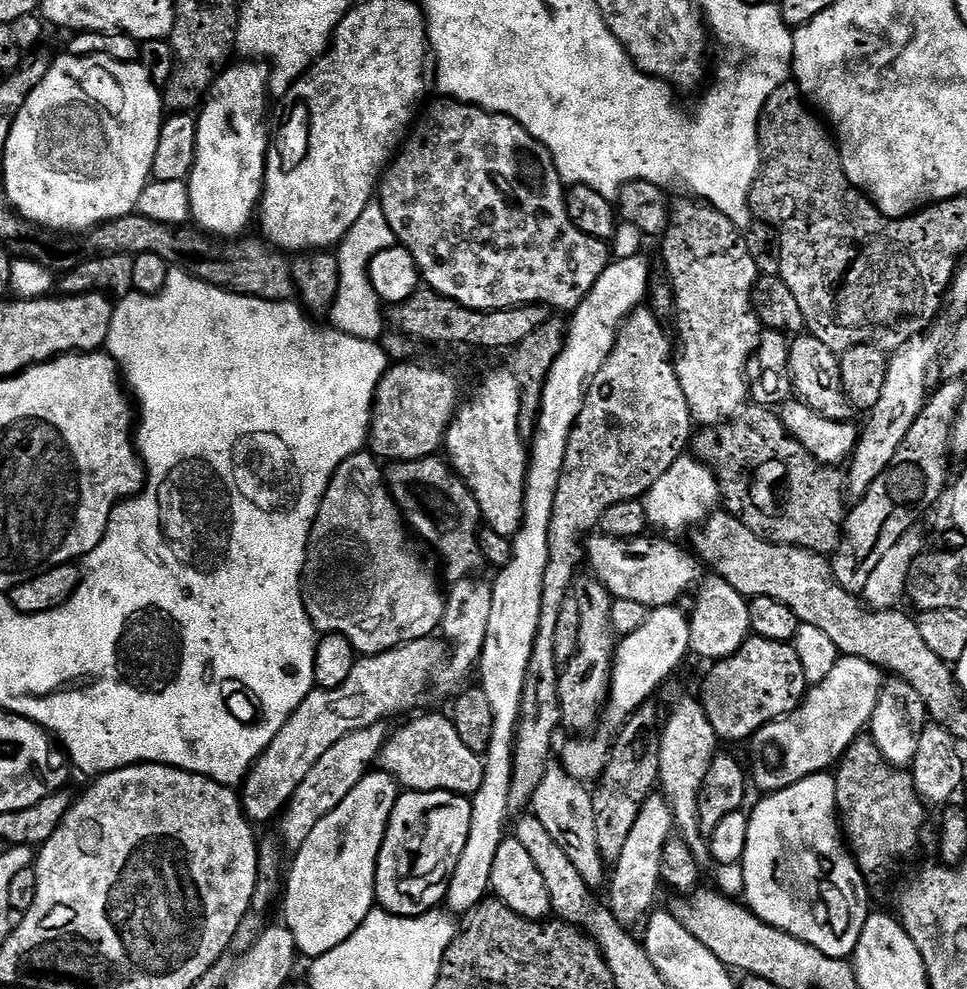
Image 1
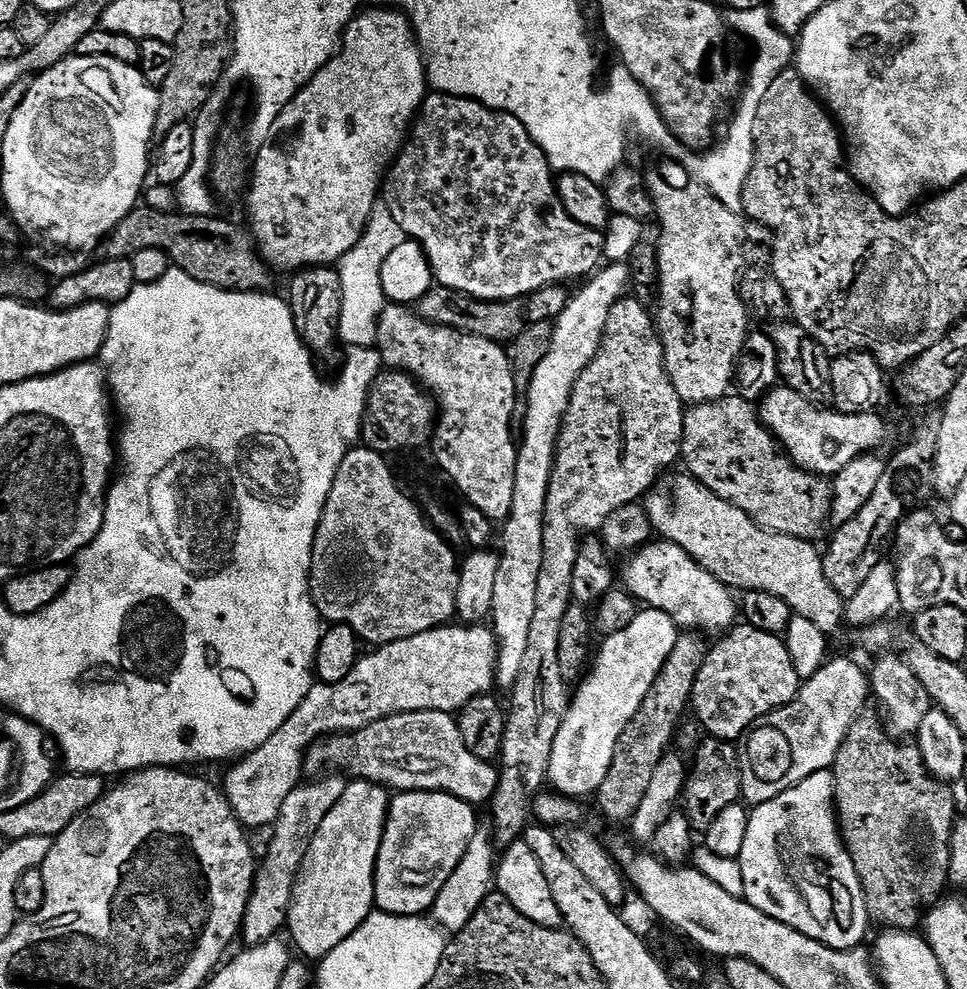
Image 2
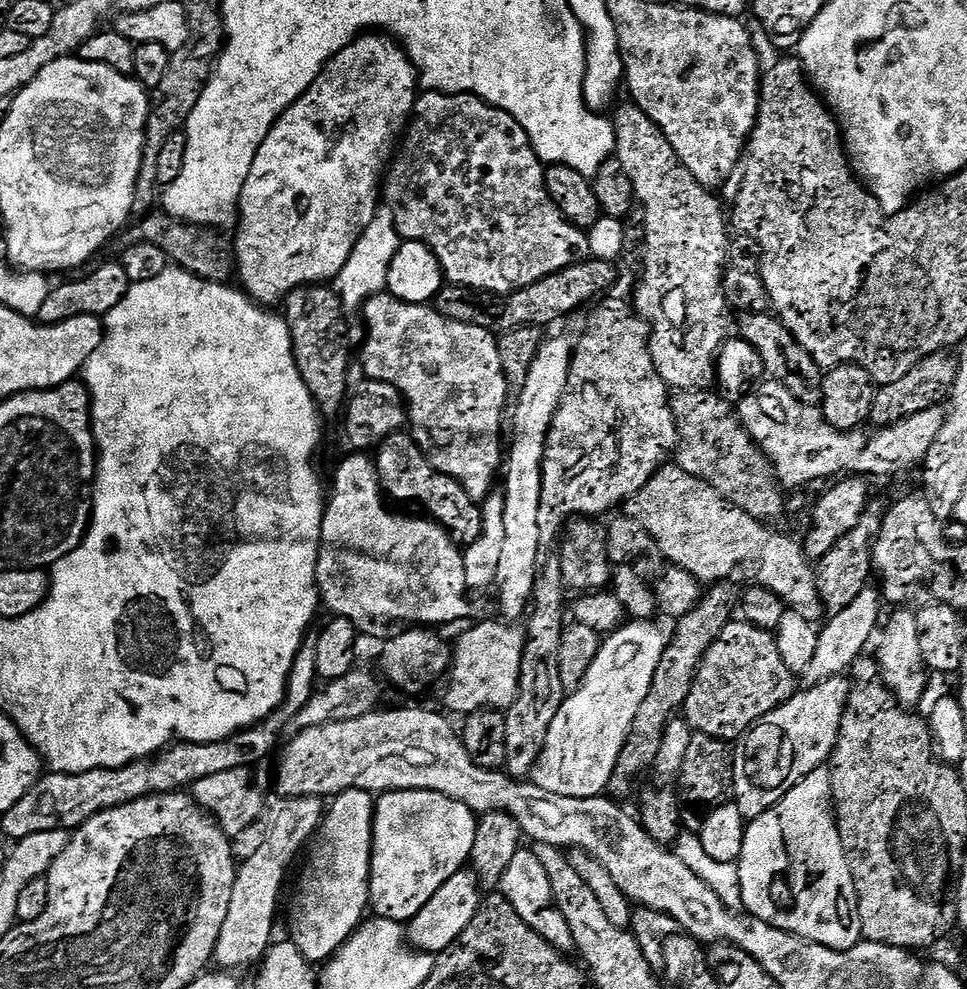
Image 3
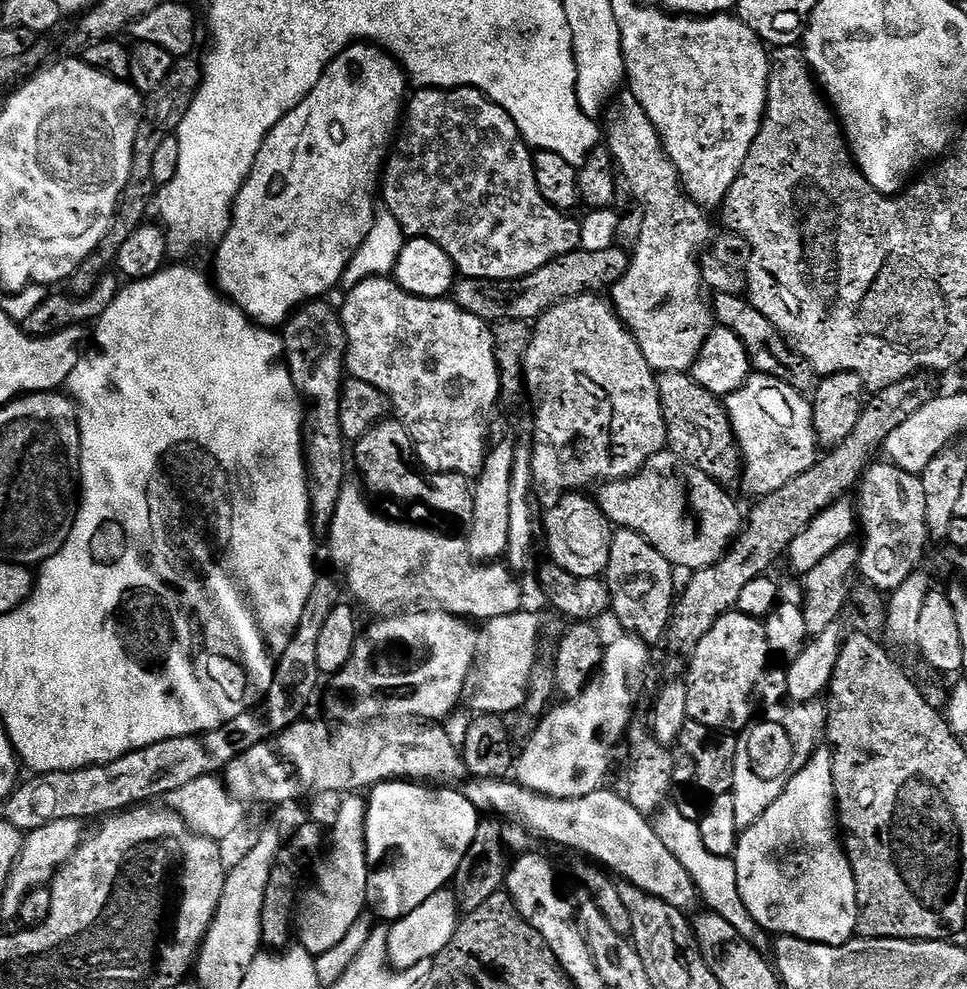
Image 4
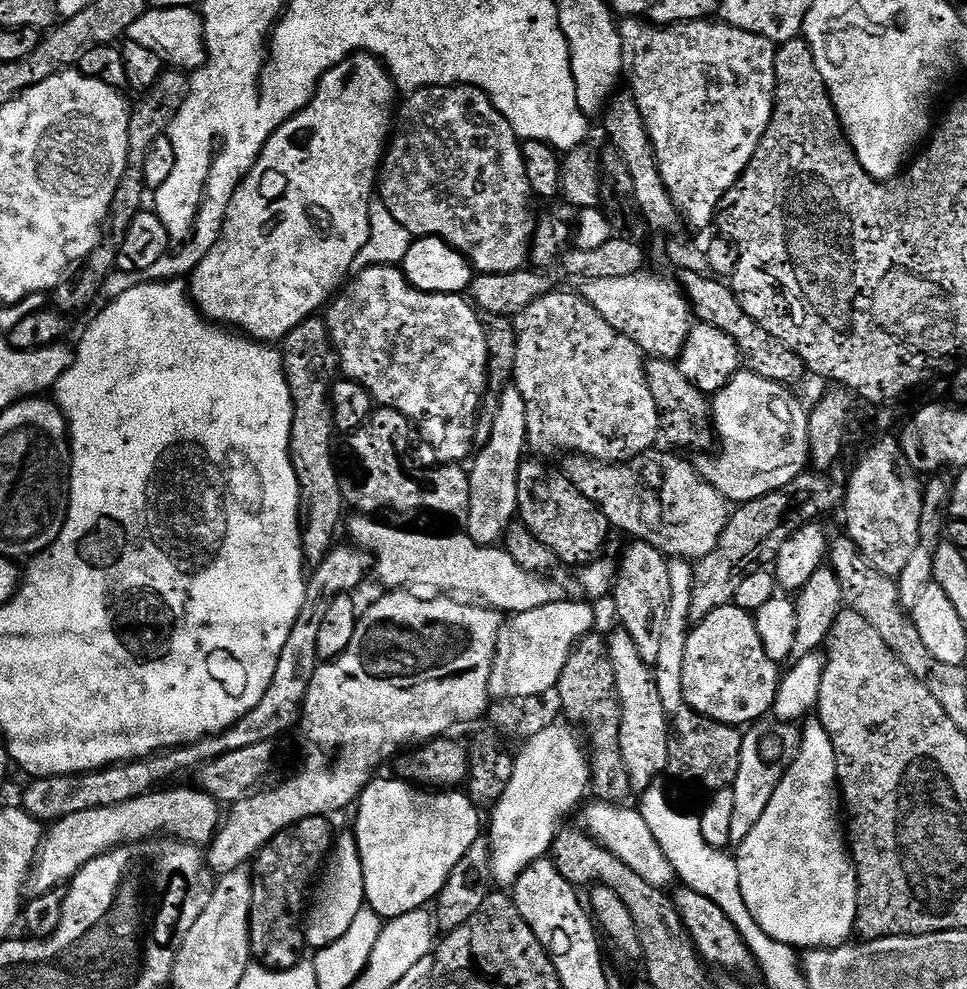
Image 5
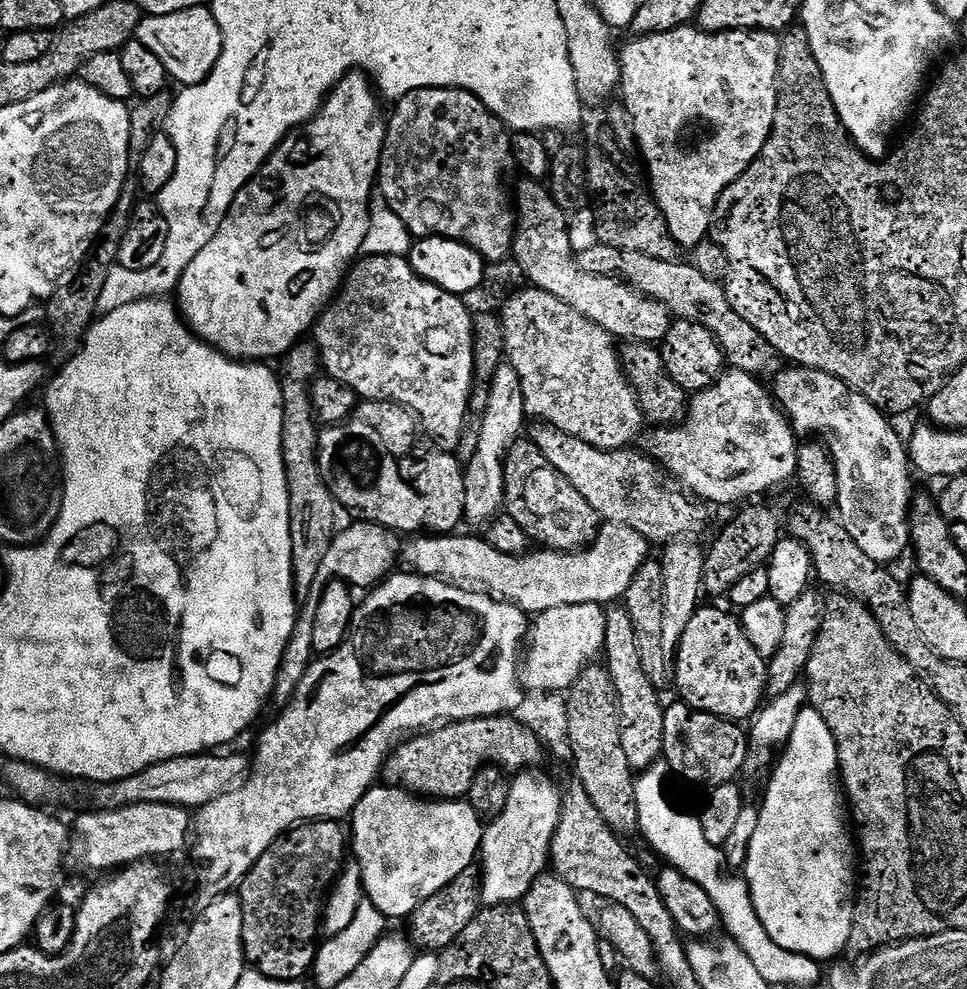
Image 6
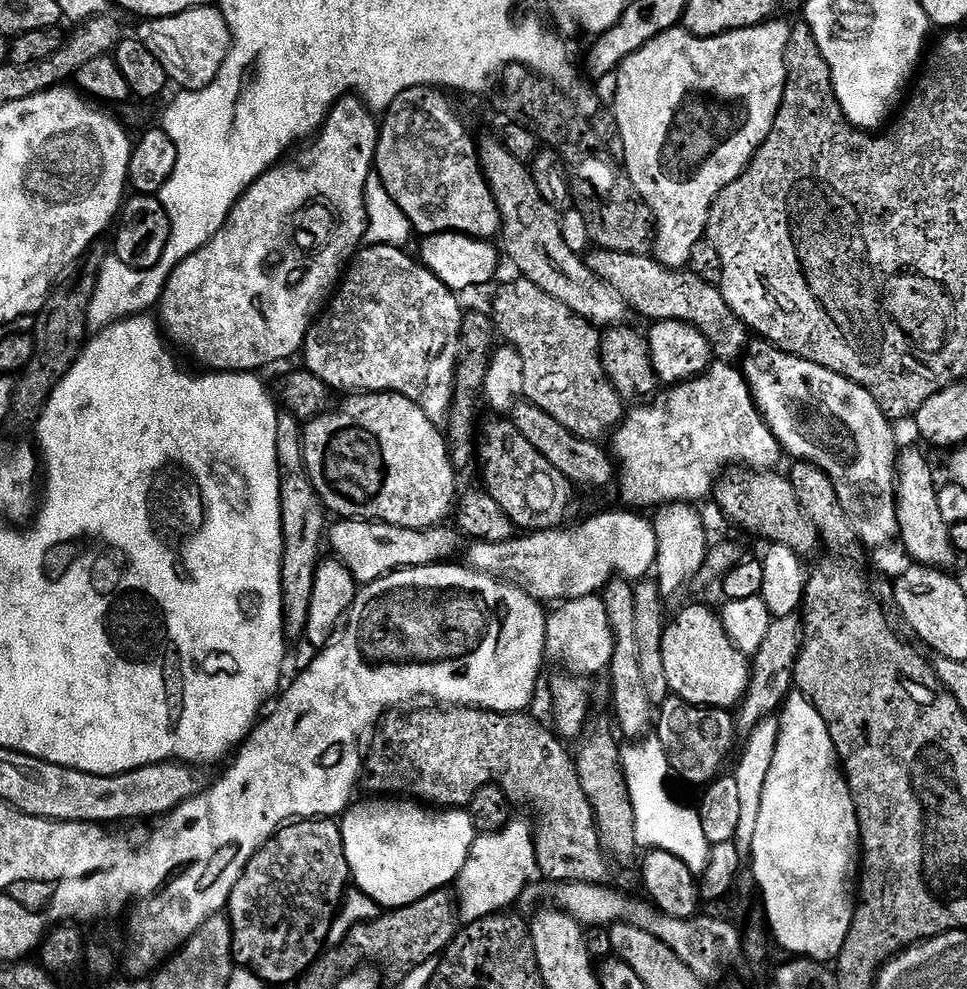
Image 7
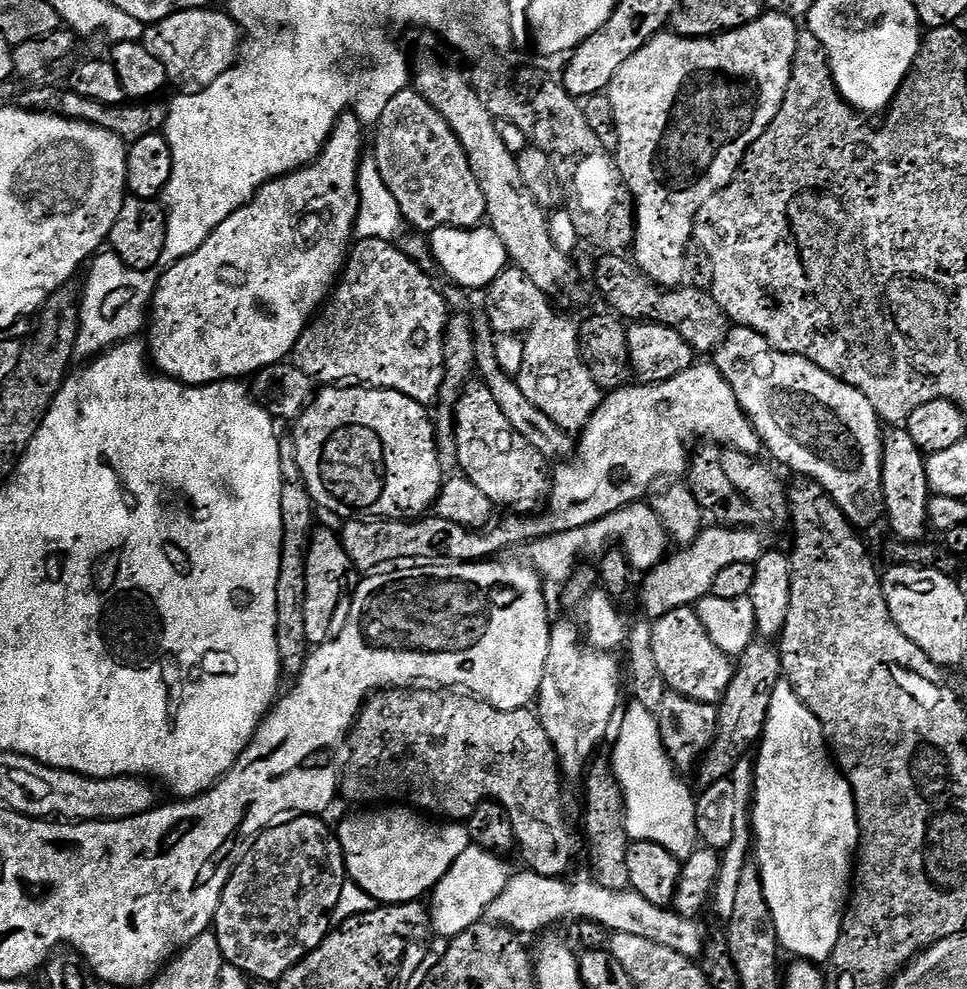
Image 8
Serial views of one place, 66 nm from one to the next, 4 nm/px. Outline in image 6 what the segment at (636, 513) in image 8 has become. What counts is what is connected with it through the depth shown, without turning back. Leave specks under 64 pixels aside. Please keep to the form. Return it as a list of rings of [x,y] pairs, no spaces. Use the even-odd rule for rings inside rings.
[[[601,523],[599,532],[593,537],[591,544],[583,550],[575,552],[554,552],[551,550],[529,551],[523,556],[502,554],[502,550],[494,550],[487,539],[476,536],[460,536],[461,534],[424,534],[412,538],[402,548],[402,560],[409,564],[413,573],[422,576],[434,576],[437,580],[447,580],[472,590],[487,592],[497,600],[506,600],[518,606],[526,614],[539,614],[546,610],[554,610],[563,604],[598,604],[611,605],[623,597],[624,591],[630,586],[634,574],[649,559],[649,541],[642,538],[630,526],[621,524]]]

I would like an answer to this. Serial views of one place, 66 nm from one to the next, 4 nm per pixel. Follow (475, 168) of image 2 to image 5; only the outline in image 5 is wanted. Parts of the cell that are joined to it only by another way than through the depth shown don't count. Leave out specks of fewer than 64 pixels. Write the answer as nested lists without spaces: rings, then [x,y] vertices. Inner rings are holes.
[[[453,84],[447,88],[420,88],[416,92],[407,93],[403,100],[395,113],[394,127],[378,173],[378,196],[384,201],[386,210],[390,210],[390,214],[394,214],[394,218],[398,218],[398,222],[402,222],[402,226],[406,226],[406,230],[412,233],[413,237],[442,238],[442,242],[446,242],[454,250],[461,252],[477,273],[506,274],[517,272],[519,268],[525,267],[530,260],[532,234],[536,231],[538,220],[537,217],[532,217],[534,197],[530,178],[526,178],[526,162],[522,158],[520,149],[522,141],[510,126],[510,122],[506,122],[506,118],[493,106],[492,100],[481,88],[471,88],[468,84]]]

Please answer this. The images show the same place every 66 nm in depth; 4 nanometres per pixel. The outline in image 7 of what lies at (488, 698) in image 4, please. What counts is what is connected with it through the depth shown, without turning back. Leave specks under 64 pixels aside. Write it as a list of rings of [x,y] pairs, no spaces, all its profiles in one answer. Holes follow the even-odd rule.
[[[583,596],[577,600],[565,600],[556,613],[547,617],[548,628],[544,646],[549,657],[560,656],[567,671],[573,676],[592,678],[595,672],[602,673],[609,667],[615,638],[607,622],[606,607],[601,597]]]

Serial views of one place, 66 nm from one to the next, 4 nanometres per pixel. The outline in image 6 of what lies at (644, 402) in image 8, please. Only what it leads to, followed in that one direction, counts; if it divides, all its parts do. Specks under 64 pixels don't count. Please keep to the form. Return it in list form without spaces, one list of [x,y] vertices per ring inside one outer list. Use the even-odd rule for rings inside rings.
[[[725,371],[715,384],[691,397],[686,415],[679,426],[653,427],[652,433],[648,437],[643,437],[643,451],[651,456],[685,493],[709,505],[739,505],[741,502],[763,497],[760,496],[763,492],[768,492],[771,488],[786,483],[787,480],[791,481],[796,474],[798,438],[788,417],[780,411],[780,406],[771,391],[765,385],[763,388],[760,383],[757,377],[745,372]],[[358,520],[356,524],[337,531],[333,536],[330,548],[318,566],[317,577],[314,578],[313,589],[323,590],[331,580],[340,580],[355,589],[371,589],[385,579],[393,568],[400,554],[400,542],[397,535],[372,521]]]

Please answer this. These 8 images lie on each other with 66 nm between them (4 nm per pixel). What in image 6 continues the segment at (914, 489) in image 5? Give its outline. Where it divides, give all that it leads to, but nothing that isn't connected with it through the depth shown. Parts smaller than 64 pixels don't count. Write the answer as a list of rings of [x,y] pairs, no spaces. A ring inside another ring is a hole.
[[[788,366],[777,371],[774,379],[776,381],[770,384],[770,391],[779,404],[780,411],[788,417],[796,436],[815,438],[832,455],[838,478],[836,504],[838,509],[840,508],[839,523],[843,524],[846,534],[854,538],[862,554],[874,558],[874,562],[879,564],[891,565],[891,560],[898,559],[910,548],[910,509],[914,495],[914,472],[910,467],[905,437],[900,437],[892,429],[893,421],[879,408],[875,408],[865,396],[858,394],[850,385],[843,384],[830,374],[820,372],[816,368]]]

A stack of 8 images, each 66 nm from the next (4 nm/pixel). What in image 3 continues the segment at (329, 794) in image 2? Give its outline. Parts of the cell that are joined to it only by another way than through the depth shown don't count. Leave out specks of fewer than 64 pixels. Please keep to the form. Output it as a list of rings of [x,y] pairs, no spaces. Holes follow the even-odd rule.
[[[285,796],[283,798],[276,798],[276,801],[271,801],[270,807],[266,812],[266,821],[268,820],[268,825],[264,828],[264,841],[257,846],[252,852],[252,857],[248,861],[241,863],[239,865],[238,871],[236,873],[236,881],[234,882],[234,894],[230,898],[230,910],[226,914],[226,922],[222,922],[222,934],[218,934],[218,942],[216,943],[216,955],[214,957],[215,963],[219,965],[221,969],[224,970],[237,970],[243,964],[254,964],[254,966],[259,965],[263,961],[264,956],[267,954],[269,948],[274,943],[274,937],[272,937],[272,931],[276,928],[276,911],[280,908],[280,891],[284,888],[284,875],[288,872],[288,867],[296,860],[296,855],[300,851],[307,849],[309,847],[310,841],[319,833],[321,823],[326,815],[326,804],[323,799],[319,796],[303,796],[302,798],[290,798]]]

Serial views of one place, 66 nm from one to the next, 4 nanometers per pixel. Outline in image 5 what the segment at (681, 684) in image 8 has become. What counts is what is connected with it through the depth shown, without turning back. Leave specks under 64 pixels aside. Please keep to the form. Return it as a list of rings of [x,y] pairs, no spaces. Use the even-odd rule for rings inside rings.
[[[731,603],[714,610],[714,614],[706,614],[706,618],[691,625],[682,665],[682,694],[685,705],[698,714],[733,726],[751,726],[763,721],[773,711],[781,677],[781,669],[768,657],[756,637],[753,613]]]

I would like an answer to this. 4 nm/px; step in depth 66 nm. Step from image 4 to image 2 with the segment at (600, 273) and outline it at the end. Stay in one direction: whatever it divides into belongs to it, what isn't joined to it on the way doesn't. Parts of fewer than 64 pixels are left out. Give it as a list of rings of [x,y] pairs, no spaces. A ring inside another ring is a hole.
[[[434,286],[418,302],[418,314],[431,324],[453,328],[459,332],[474,334],[478,338],[493,340],[496,344],[507,345],[532,324],[555,322],[569,302],[568,290],[567,287],[557,286],[543,288],[534,294],[513,300],[476,300],[458,290]]]

